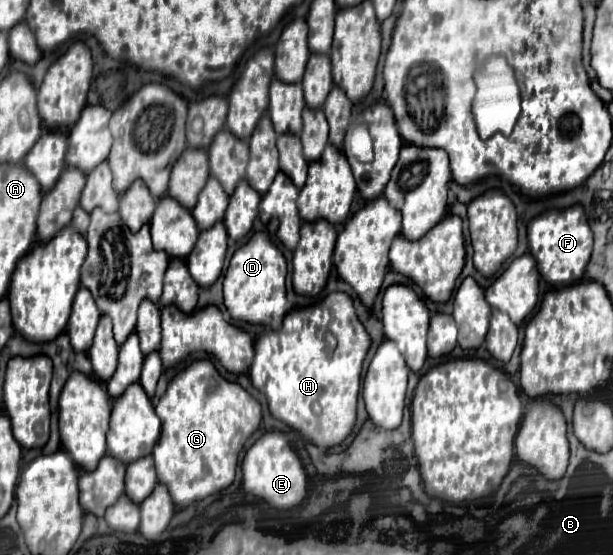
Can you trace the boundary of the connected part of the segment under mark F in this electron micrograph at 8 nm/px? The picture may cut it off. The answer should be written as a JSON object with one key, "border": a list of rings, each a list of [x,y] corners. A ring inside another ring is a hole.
{"border":[[[582,204],[566,210],[546,210],[528,222],[528,250],[538,262],[542,278],[554,286],[576,284],[584,278],[592,254],[592,230]]]}

